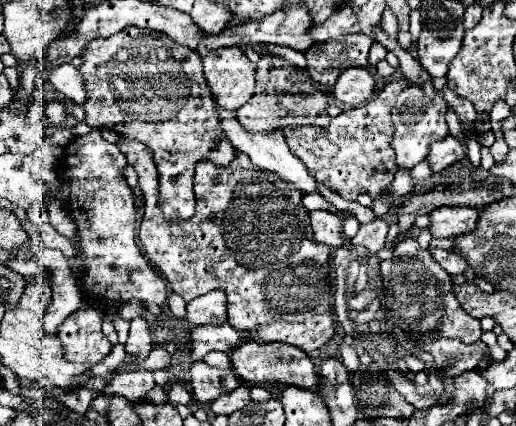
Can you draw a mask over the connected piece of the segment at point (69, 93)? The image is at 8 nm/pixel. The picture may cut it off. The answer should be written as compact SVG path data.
M61 65L59 69L51 71L49 75L51 85L69 101L83 105L87 99L87 91L85 91L85 81L79 69L75 69L73 65Z

